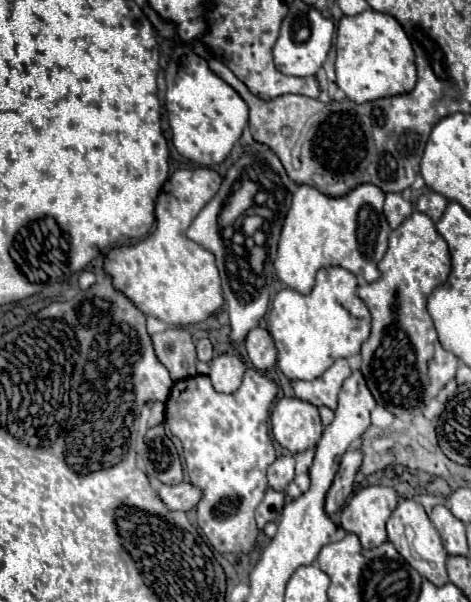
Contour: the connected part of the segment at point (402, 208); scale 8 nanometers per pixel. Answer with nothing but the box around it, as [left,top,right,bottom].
[384,194,412,228]

